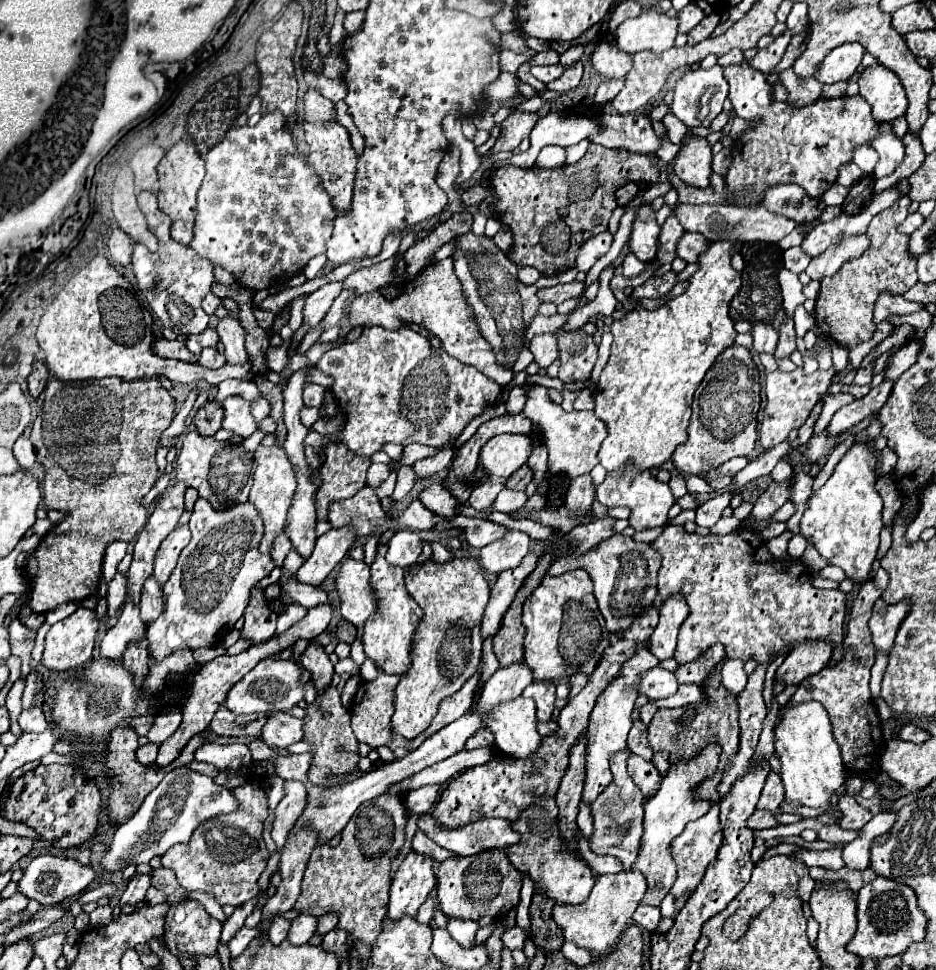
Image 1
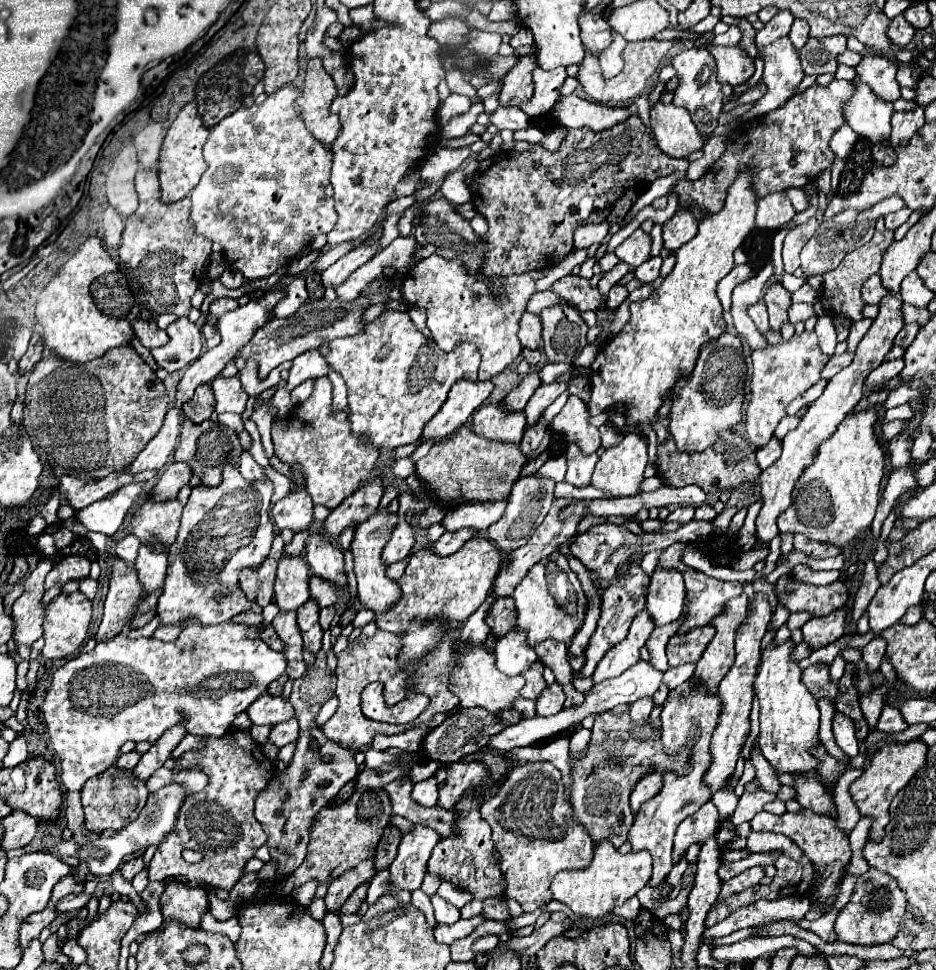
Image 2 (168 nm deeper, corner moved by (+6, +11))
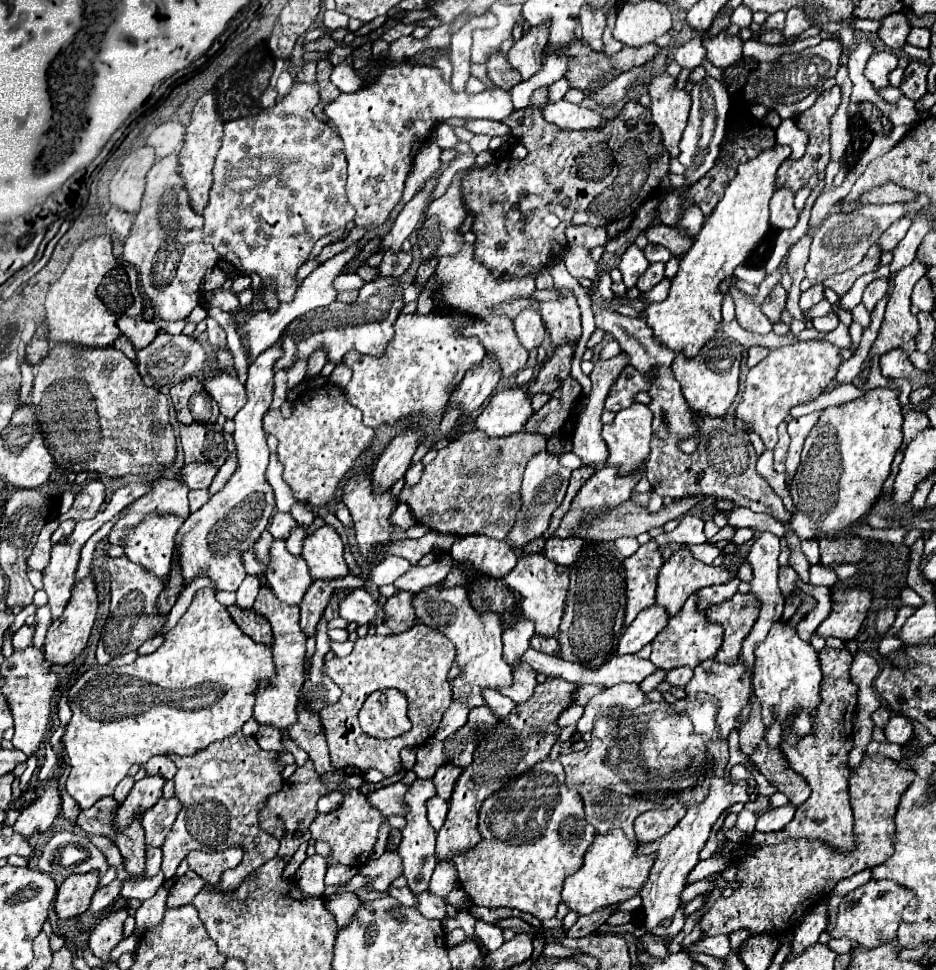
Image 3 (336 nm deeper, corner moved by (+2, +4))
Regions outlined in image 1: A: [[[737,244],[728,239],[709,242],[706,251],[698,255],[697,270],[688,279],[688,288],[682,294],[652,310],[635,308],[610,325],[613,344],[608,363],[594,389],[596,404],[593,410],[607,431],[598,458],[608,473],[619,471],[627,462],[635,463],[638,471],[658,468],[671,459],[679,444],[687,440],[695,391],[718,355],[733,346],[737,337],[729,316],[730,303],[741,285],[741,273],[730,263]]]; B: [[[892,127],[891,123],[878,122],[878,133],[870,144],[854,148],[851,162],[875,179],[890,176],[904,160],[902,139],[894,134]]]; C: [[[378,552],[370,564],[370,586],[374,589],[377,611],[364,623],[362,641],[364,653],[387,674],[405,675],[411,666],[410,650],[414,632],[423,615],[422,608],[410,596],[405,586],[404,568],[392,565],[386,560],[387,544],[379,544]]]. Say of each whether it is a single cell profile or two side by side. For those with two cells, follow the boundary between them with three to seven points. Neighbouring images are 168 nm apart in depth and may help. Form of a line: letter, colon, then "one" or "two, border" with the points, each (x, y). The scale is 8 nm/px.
A: one
B: two, border (868, 145), (878, 156), (872, 173)
C: one

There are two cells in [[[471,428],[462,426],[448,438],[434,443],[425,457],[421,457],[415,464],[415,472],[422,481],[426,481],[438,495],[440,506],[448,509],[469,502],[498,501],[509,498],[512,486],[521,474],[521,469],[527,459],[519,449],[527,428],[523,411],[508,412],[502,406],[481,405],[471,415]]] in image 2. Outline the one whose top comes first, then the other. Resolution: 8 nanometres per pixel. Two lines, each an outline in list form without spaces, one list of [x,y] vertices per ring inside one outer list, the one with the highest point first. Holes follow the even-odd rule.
[[[482,404],[471,415],[470,421],[473,433],[485,437],[485,440],[497,441],[499,444],[519,445],[527,428],[523,411],[508,412],[499,404]]]
[[[462,426],[448,438],[434,443],[427,455],[415,464],[415,472],[436,491],[440,506],[448,510],[463,503],[509,498],[512,486],[527,461],[519,445],[485,440],[485,437],[473,433],[472,428]]]

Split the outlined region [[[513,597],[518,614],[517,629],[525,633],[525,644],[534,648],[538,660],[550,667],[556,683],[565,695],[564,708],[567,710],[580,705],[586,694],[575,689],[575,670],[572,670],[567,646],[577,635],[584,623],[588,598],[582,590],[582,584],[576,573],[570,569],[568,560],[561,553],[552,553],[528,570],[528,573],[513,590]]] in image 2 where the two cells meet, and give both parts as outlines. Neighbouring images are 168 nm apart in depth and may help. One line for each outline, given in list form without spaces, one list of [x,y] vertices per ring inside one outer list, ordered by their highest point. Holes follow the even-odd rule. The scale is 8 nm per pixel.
[[[552,553],[528,570],[513,590],[518,614],[517,629],[525,633],[525,644],[536,648],[541,641],[556,640],[569,644],[584,623],[588,598],[576,573],[570,569],[568,560],[561,553]]]
[[[556,640],[541,641],[536,645],[534,652],[538,660],[545,666],[550,667],[556,683],[560,685],[565,695],[566,702],[564,708],[567,710],[580,705],[586,698],[586,694],[580,693],[580,690],[575,689],[575,670],[572,670],[571,660],[569,660],[569,649],[567,644]]]

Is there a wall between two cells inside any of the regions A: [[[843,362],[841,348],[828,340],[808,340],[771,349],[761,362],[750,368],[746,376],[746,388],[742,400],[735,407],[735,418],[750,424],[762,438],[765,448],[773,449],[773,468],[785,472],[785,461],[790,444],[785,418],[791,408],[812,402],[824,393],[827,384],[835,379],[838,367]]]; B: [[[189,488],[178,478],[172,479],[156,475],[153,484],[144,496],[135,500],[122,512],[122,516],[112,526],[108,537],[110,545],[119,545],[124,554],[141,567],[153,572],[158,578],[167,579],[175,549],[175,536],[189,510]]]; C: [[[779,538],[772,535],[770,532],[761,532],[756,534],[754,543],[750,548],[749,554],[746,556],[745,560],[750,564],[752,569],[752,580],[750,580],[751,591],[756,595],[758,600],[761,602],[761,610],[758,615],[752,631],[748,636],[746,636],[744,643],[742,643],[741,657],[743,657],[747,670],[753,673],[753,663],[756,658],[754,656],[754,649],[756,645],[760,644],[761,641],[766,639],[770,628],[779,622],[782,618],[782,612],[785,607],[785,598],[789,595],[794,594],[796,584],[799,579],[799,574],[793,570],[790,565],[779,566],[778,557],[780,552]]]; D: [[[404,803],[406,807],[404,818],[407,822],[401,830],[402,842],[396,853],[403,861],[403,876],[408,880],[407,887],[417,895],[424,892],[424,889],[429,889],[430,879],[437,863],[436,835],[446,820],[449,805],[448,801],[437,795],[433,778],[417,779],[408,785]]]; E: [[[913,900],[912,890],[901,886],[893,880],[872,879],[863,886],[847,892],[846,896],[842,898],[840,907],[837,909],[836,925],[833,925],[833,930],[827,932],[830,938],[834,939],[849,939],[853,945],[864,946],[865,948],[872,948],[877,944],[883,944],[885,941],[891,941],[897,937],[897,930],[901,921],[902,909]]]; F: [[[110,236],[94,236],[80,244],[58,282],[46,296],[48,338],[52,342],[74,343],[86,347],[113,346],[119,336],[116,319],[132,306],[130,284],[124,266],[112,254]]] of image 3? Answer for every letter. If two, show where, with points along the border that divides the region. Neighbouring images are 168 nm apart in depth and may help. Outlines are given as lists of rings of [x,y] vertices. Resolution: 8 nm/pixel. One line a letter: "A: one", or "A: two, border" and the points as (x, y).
A: two, border (784, 422), (782, 421), (777, 426), (778, 438), (773, 449)
B: two, border (184, 519), (174, 513), (150, 511), (124, 533), (120, 538), (119, 544)
C: two, border (780, 566), (777, 583), (785, 597)
D: two, border (437, 795), (434, 795), (426, 803), (427, 821), (436, 831)
E: one
F: one

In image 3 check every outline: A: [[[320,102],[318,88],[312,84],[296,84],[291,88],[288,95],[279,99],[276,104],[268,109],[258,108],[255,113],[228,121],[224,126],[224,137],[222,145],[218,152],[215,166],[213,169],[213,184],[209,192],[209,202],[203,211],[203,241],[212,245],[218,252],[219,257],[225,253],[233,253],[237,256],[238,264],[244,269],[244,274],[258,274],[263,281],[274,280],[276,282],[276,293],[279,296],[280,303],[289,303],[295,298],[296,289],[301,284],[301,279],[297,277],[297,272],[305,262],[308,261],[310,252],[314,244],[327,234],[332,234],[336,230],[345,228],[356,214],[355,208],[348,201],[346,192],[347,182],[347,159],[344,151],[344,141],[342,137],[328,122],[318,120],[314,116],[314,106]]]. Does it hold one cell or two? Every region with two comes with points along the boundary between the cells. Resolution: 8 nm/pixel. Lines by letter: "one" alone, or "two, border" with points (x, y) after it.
A: one

